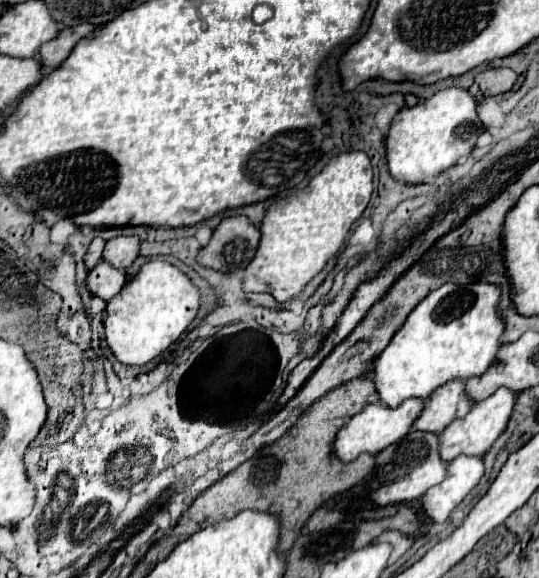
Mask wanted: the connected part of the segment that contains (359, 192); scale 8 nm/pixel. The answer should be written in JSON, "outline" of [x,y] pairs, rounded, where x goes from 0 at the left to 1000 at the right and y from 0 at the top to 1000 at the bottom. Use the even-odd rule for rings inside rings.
{"outline":[[[677,263],[622,270],[596,301],[562,329],[506,349],[484,388],[484,422],[455,467],[455,505],[499,505],[514,522],[555,512],[566,495],[607,460],[640,422],[640,408],[662,384],[692,332],[692,291]]]}

